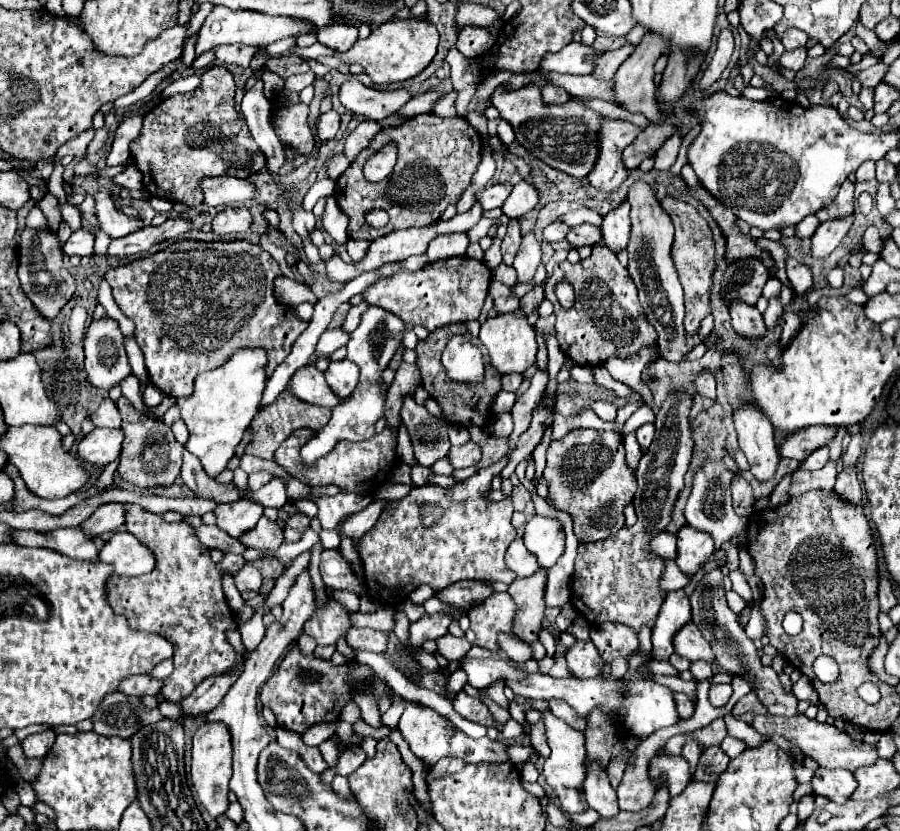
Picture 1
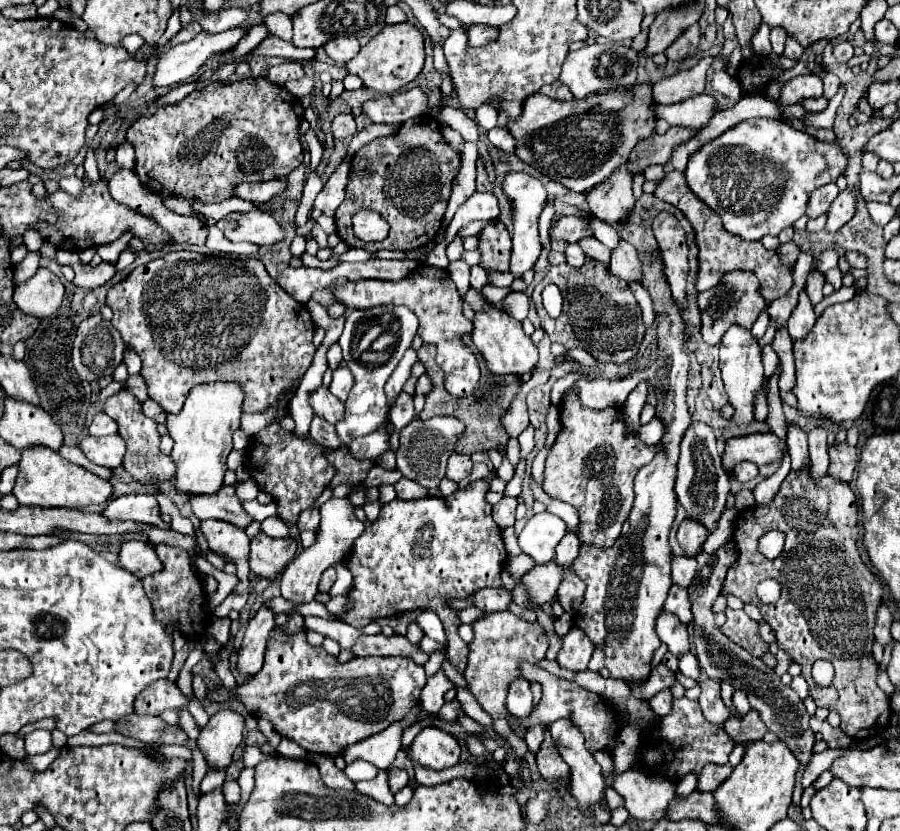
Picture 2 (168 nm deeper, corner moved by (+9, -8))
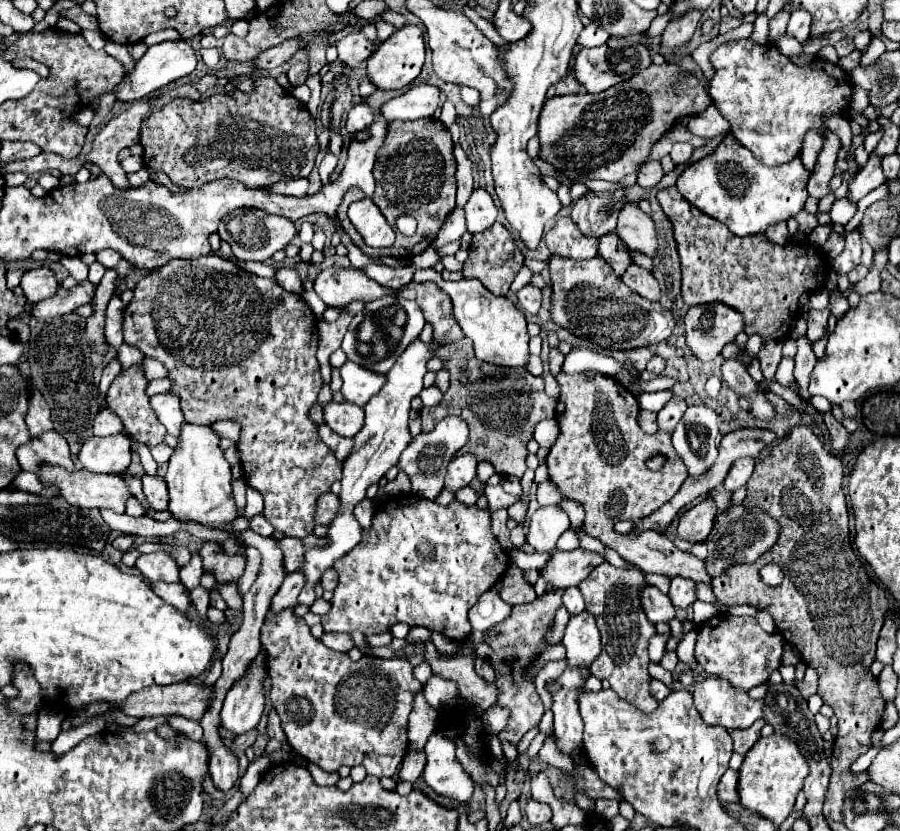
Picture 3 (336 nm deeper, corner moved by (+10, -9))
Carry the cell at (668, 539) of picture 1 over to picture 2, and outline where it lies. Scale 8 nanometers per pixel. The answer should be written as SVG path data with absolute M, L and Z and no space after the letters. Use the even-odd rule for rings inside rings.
M674 558L672 560L672 580L678 586L688 588L692 584L696 572L696 560L694 558Z

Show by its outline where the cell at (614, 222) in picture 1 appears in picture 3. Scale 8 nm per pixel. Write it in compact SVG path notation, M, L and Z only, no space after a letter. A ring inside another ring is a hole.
M631 263L627 267L627 271L623 273L621 279L623 279L623 283L629 289L633 289L635 293L639 293L641 297L645 297L649 301L659 301L661 291L659 291L659 285L657 285L657 281L655 281L655 277L653 277L651 271L639 267L637 263Z

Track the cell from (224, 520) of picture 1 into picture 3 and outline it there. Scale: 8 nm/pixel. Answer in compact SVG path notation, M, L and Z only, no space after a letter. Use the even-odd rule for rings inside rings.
M207 541L201 547L203 569L213 571L217 583L237 581L245 571L245 557L243 555L227 555L219 543Z

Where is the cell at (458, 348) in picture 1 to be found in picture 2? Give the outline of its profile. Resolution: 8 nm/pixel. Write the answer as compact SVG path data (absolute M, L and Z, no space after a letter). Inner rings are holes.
M422 264L400 282L384 280L346 282L342 286L334 286L334 298L342 302L346 308L374 308L392 302L404 304L410 310L414 310L420 320L418 334L422 336L424 342L436 344L436 362L442 366L446 374L446 390L452 392L454 396L470 396L474 392L480 378L480 368L472 350L462 342L462 336L472 332L472 322L462 314L462 298L446 270Z

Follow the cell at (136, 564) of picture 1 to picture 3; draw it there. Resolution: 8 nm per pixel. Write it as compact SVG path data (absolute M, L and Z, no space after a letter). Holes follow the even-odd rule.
M165 553L139 555L139 559L135 561L135 567L151 583L157 583L157 581L177 583L179 581L179 567L177 567L177 563L169 555L165 555Z

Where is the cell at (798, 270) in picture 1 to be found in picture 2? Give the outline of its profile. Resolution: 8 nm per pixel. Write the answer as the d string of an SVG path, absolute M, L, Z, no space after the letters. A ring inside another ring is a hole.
M802 290L800 292L800 302L796 306L796 310L792 312L790 320L788 320L788 332L794 340L804 338L804 334L808 334L812 330L816 322L816 314L814 314L814 306L808 300L808 294Z

